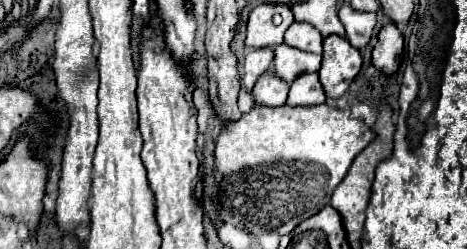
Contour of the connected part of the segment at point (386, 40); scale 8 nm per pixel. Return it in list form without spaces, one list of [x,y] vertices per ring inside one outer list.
[[[394,22],[386,24],[378,32],[378,42],[372,50],[374,66],[384,74],[394,74],[400,66],[404,52],[404,38],[402,32],[396,28]]]

